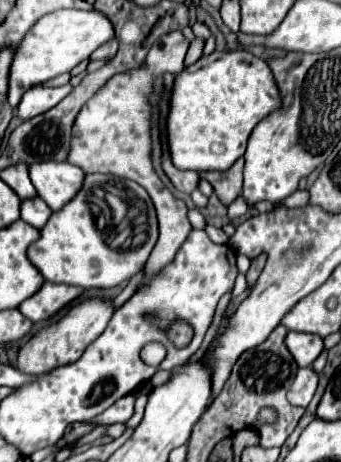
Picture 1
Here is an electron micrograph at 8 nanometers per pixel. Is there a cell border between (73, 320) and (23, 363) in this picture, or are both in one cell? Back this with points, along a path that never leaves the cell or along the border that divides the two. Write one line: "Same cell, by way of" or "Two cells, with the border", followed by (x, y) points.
Same cell, by way of (34, 353)

